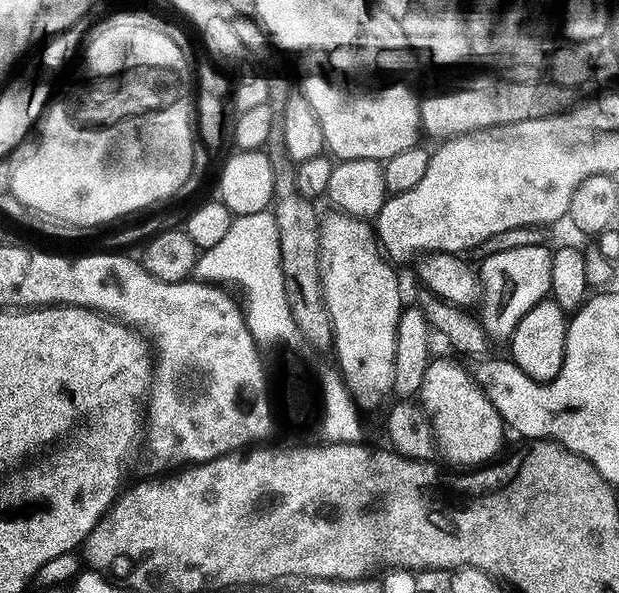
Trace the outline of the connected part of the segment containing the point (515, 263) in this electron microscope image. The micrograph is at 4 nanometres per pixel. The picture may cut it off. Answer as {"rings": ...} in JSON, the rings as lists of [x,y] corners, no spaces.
{"rings":[[[546,244],[521,246],[500,253],[483,255],[480,265],[482,297],[480,301],[480,321],[491,341],[509,341],[516,330],[520,318],[532,310],[541,300],[550,296],[550,279],[552,278],[551,249]]]}

